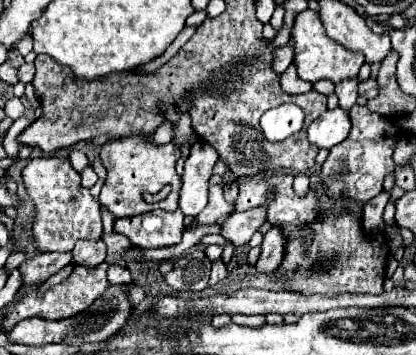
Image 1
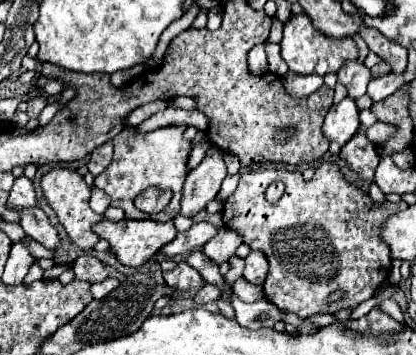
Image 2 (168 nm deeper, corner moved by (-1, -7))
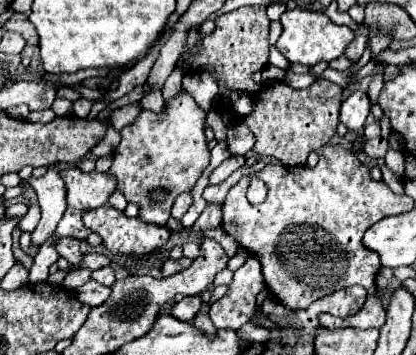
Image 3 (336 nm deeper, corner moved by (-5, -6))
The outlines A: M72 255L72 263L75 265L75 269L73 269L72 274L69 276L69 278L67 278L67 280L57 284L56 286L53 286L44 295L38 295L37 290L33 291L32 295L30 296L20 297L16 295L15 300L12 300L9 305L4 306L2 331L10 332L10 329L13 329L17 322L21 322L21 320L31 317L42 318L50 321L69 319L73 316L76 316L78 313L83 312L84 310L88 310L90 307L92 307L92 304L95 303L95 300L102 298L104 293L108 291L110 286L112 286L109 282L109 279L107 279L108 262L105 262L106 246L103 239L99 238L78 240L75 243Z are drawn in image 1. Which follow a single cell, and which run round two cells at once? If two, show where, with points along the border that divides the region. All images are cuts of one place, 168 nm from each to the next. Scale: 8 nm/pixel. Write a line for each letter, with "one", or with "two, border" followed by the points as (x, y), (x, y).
A: two, border (104, 261), (93, 266), (75, 265)

